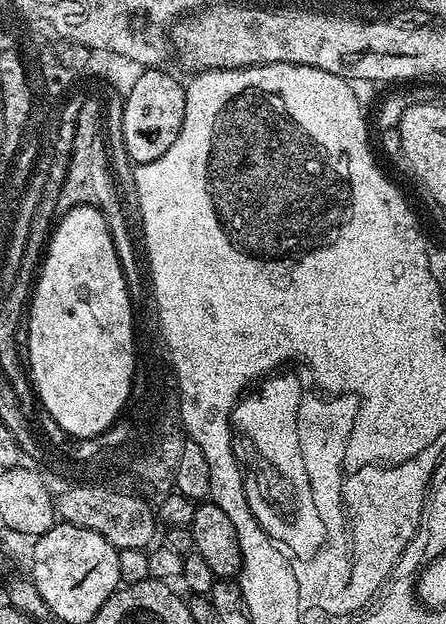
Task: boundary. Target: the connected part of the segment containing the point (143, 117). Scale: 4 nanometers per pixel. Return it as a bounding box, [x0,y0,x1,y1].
[120,70,186,165]

